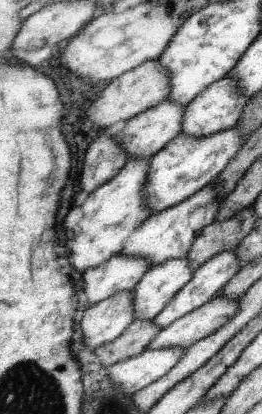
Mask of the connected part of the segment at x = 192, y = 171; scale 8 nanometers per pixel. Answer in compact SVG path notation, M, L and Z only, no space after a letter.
M237 124L228 130L218 131L212 136L202 138L180 132L164 149L149 158L146 193L148 193L151 212L160 212L180 204L211 184L220 172L225 170L226 165L234 158L245 140L245 134L241 134L241 126Z

